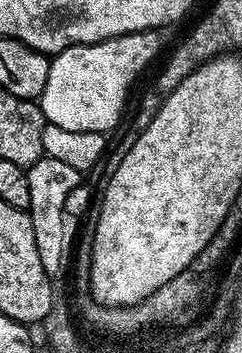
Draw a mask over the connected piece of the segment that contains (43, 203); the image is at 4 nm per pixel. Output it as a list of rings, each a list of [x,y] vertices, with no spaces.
[[[42,156],[37,162],[27,167],[30,180],[30,204],[27,212],[32,218],[34,244],[38,244],[38,257],[49,276],[57,276],[70,262],[70,244],[68,248],[68,226],[64,223],[64,209],[68,206],[68,197],[80,186],[81,171],[70,168],[62,160]]]

